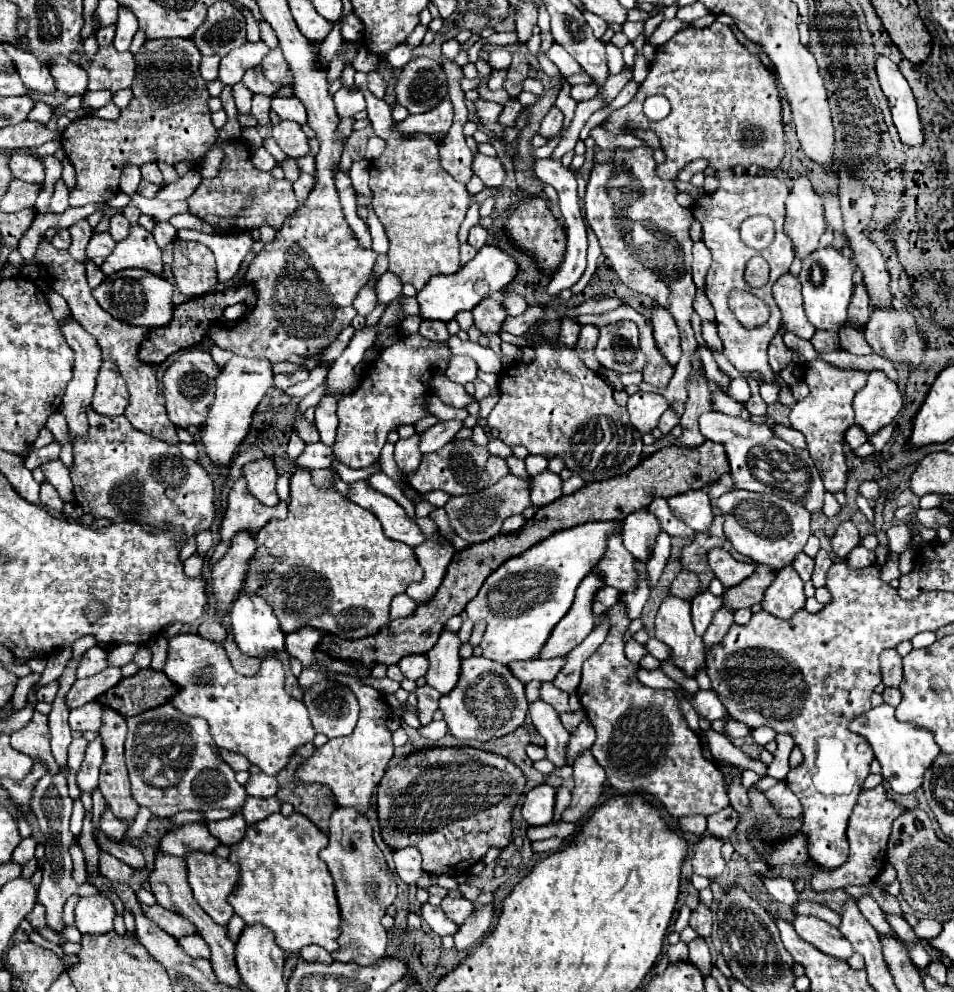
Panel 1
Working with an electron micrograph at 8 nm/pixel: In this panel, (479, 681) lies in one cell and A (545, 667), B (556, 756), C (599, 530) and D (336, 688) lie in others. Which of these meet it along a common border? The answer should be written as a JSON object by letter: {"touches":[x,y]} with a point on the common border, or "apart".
{"A":{"touches":[515,675]},"B":{"touches":[527,711]},"C":{"touches":[494,660]},"D":"apart"}

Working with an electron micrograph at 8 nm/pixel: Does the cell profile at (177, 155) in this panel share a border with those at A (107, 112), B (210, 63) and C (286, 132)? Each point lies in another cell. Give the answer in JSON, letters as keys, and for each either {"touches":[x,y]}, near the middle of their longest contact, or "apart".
{"A":{"touches":[106,119]},"B":{"touches":[200,72]},"C":"apart"}

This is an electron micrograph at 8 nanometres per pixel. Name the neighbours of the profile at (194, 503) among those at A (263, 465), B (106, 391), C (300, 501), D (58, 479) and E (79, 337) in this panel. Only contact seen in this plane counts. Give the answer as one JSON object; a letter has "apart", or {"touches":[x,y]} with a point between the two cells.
{"A":"apart","B":{"touches":[104,415]},"C":"apart","D":{"touches":[72,484]},"E":{"touches":[86,421]}}

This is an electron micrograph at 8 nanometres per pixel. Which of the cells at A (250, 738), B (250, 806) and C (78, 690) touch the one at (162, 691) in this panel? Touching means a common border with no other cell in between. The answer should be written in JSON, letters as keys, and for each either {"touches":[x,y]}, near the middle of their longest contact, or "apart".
{"A":{"touches":[171,681]},"B":"apart","C":{"touches":[108,690]}}

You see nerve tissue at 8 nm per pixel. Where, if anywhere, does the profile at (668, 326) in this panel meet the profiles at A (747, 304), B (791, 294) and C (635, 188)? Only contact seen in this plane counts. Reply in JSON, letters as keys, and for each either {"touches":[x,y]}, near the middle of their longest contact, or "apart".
{"A":"apart","B":"apart","C":{"touches":[676,325]}}

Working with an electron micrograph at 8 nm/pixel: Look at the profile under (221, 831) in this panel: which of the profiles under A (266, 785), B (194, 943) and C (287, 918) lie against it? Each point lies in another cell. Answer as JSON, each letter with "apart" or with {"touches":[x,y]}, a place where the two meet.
{"A":"apart","B":"apart","C":{"touches":[242,838]}}

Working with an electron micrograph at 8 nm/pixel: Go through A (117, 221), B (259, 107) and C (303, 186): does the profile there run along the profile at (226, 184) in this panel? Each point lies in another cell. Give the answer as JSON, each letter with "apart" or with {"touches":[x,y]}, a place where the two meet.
{"A":"apart","B":"apart","C":{"touches":[295,195]}}

